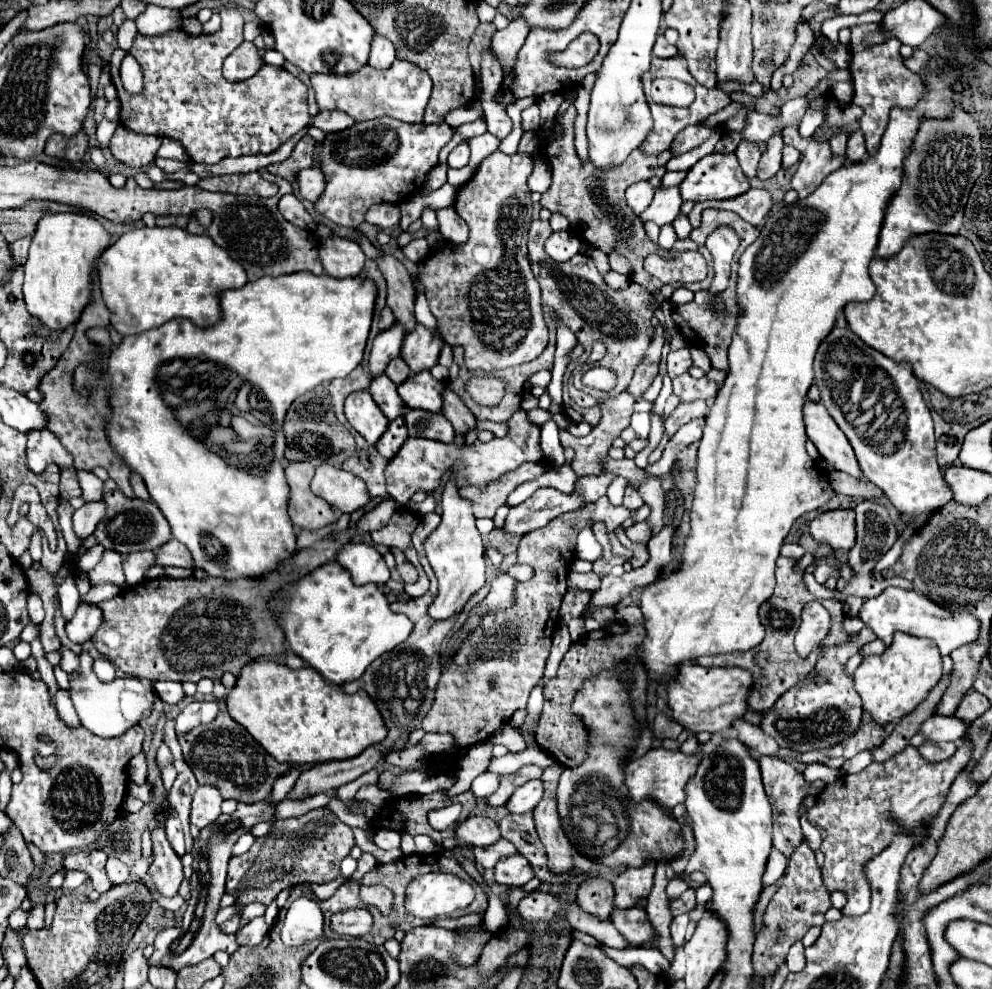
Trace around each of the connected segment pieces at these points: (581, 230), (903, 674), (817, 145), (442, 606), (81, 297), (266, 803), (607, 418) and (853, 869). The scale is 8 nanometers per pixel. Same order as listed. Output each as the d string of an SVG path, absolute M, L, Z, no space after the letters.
M571 104L563 116L563 128L565 134L561 136L557 130L553 130L549 134L549 142L545 146L545 156L549 156L551 168L553 168L553 184L551 188L543 194L541 198L541 206L549 208L555 214L563 214L565 218L569 218L571 230L585 240L587 244L591 244L593 248L609 254L613 250L617 250L621 256L625 256L631 266L633 266L633 280L637 284L641 284L647 292L651 292L655 296L655 300L659 302L659 306L663 304L663 300L667 300L675 286L665 286L661 284L655 276L647 274L643 270L643 260L647 258L647 254L661 250L655 242L651 242L645 234L645 226L639 218L639 214L635 214L627 202L625 202L625 190L639 182L639 180L649 180L655 176L657 172L657 156L653 154L643 154L641 150L635 150L633 154L629 154L629 158L613 168L595 168L589 160L581 162L581 158L575 152L573 146L573 122L575 122L575 106Z
M897 632L897 636L893 638L893 644L881 656L867 656L861 662L861 666L855 670L855 690L861 696L863 710L871 716L871 720L877 722L879 726L885 726L889 722L897 724L903 716L911 714L927 698L927 694L939 684L941 676L943 676L943 670L941 670L941 654L937 644L933 644L933 640L929 638L917 638L917 636Z
M795 124L783 128L783 142L795 146L801 152L801 162L791 178L791 188L799 194L799 198L807 198L827 174L841 168L847 156L837 156L831 152L827 140L803 138Z
M451 480L443 490L443 516L441 524L435 532L431 532L425 540L427 560L439 580L439 592L429 608L429 616L433 620L447 620L459 614L469 598L477 594L485 586L485 548L479 530L475 528L473 508L467 500L459 496L455 480Z
M49 214L41 218L41 224L33 236L31 248L29 248L29 260L25 264L25 304L33 318L41 322L41 326L63 332L69 326L77 324L87 304L91 304L91 292L93 292L93 264L101 258L101 254L109 248L109 234L107 230L87 214Z
M271 796L259 800L257 804L239 804L237 810L229 816L221 814L213 826L203 828L201 836L193 844L193 876L191 876L191 900L187 902L187 910L183 916L183 926L179 928L165 928L155 938L155 952L149 958L149 964L161 964L173 970L181 970L183 966L197 964L205 958L211 958L215 952L223 950L233 954L239 944L233 934L223 934L215 924L215 914L219 910L219 900L225 894L225 876L227 876L227 862L231 858L231 848L239 836L249 832L257 822L273 822L275 820L275 804Z
M623 390L617 398L607 398L607 400L603 400L603 402L599 404L601 414L603 414L601 424L595 426L585 438L575 438L575 436L571 436L567 430L561 430L561 432L559 432L561 444L563 444L563 446L571 446L571 448L575 450L575 460L571 462L571 468L575 470L577 476L579 476L579 474L587 474L587 472L603 472L601 460L607 456L607 450L611 448L613 440L629 426L629 420L631 420L631 414L633 414L633 404L635 404L635 398L633 398L627 390Z
M963 740L963 744L957 748L957 752L945 760L945 762L925 762L917 748L909 746L905 752L893 756L893 760L887 760L883 764L869 764L865 770L857 774L843 774L833 784L827 784L823 792L817 796L815 806L807 812L809 824L821 828L821 852L825 856L823 866L823 882L829 892L843 890L847 894L847 906L841 910L847 916L861 916L869 908L871 898L871 886L865 876L865 864L883 852L889 846L891 836L901 832L901 828L913 828L913 824L921 824L925 816L937 816L937 810L943 806L945 796L949 792L949 786L953 784L955 776L965 768L965 764L971 758L971 744Z

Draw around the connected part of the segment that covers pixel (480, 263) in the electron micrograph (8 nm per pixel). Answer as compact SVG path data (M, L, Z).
M497 150L487 156L473 178L459 188L455 200L457 214L471 228L469 242L463 246L445 242L441 250L419 262L419 280L425 284L425 296L437 318L437 330L449 346L461 346L465 350L465 364L471 370L493 372L531 362L541 356L549 342L549 330L541 308L541 290L527 260L527 230L533 212L527 186L531 172L531 154L507 156Z

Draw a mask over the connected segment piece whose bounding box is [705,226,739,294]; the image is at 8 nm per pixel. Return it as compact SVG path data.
M717 228L709 238L707 238L707 250L713 256L713 268L715 268L715 278L711 282L709 292L711 294L719 294L727 288L729 282L729 272L731 272L731 260L735 250L739 248L739 238L735 234L735 230L731 228Z

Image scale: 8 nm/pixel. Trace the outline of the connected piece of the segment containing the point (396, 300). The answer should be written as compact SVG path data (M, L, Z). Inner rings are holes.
M383 254L379 260L375 260L387 280L387 306L391 308L395 320L405 328L405 332L413 332L417 326L413 306L415 306L415 286L411 282L411 276L407 274L405 266L389 256Z

